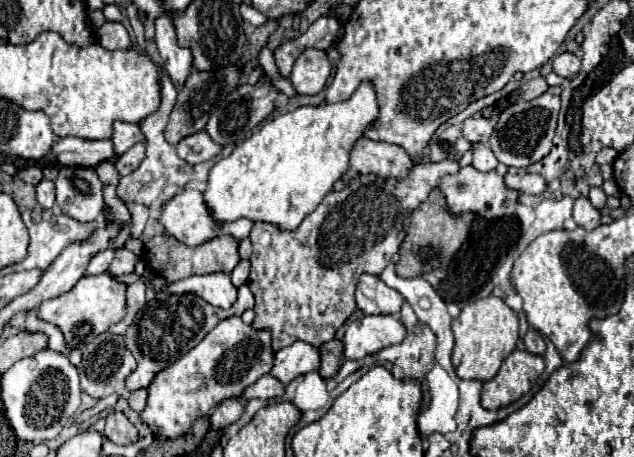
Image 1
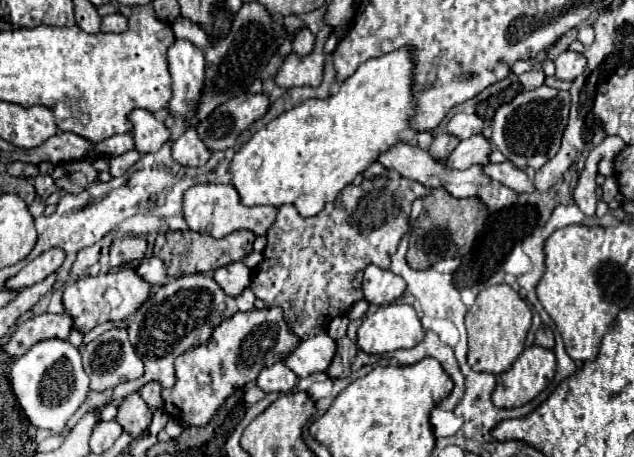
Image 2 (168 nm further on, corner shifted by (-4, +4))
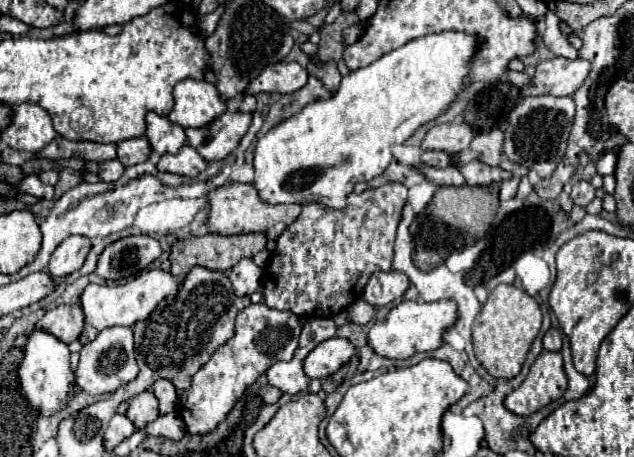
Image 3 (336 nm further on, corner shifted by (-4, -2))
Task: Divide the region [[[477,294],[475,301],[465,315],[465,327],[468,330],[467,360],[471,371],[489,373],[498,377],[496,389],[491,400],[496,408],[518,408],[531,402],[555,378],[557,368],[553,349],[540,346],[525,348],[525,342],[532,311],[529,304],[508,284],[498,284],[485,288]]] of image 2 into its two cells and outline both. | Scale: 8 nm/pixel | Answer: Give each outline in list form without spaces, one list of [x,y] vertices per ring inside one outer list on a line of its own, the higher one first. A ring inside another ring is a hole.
[[[508,284],[482,287],[484,290],[477,294],[465,315],[465,327],[468,330],[467,360],[471,371],[499,377],[502,372],[510,369],[525,348],[524,340],[532,324],[532,308]]]
[[[535,345],[524,348],[510,369],[499,375],[496,389],[491,396],[492,403],[496,408],[512,409],[531,402],[553,383],[556,368],[557,362],[553,349]]]

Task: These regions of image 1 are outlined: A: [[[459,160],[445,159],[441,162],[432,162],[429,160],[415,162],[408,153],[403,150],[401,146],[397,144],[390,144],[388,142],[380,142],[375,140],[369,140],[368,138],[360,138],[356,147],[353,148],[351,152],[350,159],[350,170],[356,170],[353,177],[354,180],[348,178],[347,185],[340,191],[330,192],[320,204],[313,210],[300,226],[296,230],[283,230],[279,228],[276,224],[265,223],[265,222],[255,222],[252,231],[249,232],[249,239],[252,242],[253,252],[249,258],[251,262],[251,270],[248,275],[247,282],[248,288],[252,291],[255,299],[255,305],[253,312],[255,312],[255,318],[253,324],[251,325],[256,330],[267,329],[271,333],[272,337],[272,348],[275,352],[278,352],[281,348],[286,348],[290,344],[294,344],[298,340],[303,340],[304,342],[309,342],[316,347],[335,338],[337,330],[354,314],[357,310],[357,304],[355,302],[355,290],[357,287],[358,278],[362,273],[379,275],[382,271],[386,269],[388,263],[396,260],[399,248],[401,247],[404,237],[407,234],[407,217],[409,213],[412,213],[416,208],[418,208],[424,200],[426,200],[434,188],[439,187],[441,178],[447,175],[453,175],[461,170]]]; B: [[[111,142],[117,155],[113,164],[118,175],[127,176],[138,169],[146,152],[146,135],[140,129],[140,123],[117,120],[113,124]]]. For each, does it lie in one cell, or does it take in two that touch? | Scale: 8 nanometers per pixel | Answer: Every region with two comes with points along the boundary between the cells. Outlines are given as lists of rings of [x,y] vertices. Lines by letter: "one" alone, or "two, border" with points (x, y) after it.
A: two, border (417, 162), (403, 179), (393, 177), (382, 178), (376, 174), (356, 174)
B: two, border (144, 143), (137, 142), (123, 153), (117, 155)

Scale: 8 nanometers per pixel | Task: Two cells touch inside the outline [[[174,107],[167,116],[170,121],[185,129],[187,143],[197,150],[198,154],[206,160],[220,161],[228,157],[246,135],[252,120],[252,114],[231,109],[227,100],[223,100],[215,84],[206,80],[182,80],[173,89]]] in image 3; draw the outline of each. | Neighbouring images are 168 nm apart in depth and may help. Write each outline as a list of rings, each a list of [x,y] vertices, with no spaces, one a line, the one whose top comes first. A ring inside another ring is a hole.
[[[182,80],[173,89],[174,107],[167,116],[182,128],[202,128],[231,110],[215,84],[206,80]]]
[[[238,109],[224,112],[222,116],[202,128],[187,128],[187,143],[197,150],[206,160],[220,161],[228,157],[246,135],[252,120],[252,114],[240,112]]]

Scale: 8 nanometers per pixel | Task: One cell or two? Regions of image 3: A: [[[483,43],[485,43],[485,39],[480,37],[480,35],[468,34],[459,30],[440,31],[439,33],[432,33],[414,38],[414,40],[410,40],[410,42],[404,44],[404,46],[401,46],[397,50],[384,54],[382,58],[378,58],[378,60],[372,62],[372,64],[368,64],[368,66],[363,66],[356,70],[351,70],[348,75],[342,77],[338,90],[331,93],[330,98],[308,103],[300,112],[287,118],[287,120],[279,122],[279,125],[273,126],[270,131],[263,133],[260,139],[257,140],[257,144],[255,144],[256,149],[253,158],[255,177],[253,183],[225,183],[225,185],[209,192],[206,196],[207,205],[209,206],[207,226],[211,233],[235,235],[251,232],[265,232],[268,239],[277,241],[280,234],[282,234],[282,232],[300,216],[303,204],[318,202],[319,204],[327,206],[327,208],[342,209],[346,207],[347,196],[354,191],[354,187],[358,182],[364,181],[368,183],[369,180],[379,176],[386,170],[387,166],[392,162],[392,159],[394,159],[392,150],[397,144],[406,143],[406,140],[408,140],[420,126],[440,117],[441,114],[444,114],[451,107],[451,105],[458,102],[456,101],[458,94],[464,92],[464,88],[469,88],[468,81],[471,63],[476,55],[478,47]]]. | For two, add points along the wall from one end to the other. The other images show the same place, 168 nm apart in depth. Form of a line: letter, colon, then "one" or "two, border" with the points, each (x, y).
A: two, border (253, 182), (257, 193), (269, 203), (295, 202), (302, 205)

